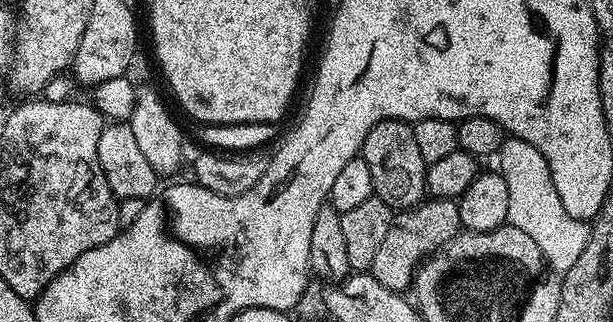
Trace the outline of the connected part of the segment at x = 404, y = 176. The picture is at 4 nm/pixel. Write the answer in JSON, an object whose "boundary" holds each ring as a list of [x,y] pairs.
{"boundary":[[[406,120],[377,122],[363,143],[362,158],[369,162],[373,173],[375,195],[380,196],[393,210],[416,208],[428,195],[427,167],[417,146],[417,134]]]}

